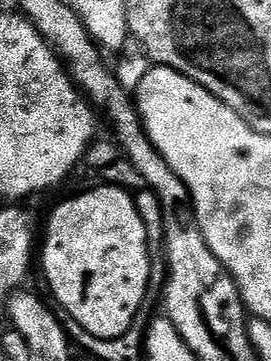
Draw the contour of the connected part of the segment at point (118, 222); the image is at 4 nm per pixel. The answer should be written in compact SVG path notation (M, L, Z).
M94 188L91 192L82 192L79 196L74 196L71 200L66 200L50 216L50 225L46 228L46 245L41 245L40 260L42 256L42 268L46 271L46 280L50 283L50 292L58 299L58 304L79 324L82 332L92 334L101 340L114 340L117 336L123 336L131 326L138 311L142 309L144 298L151 291L150 271L150 251L148 250L148 234L144 230L144 222L140 218L140 210L133 195L129 196L122 188Z

